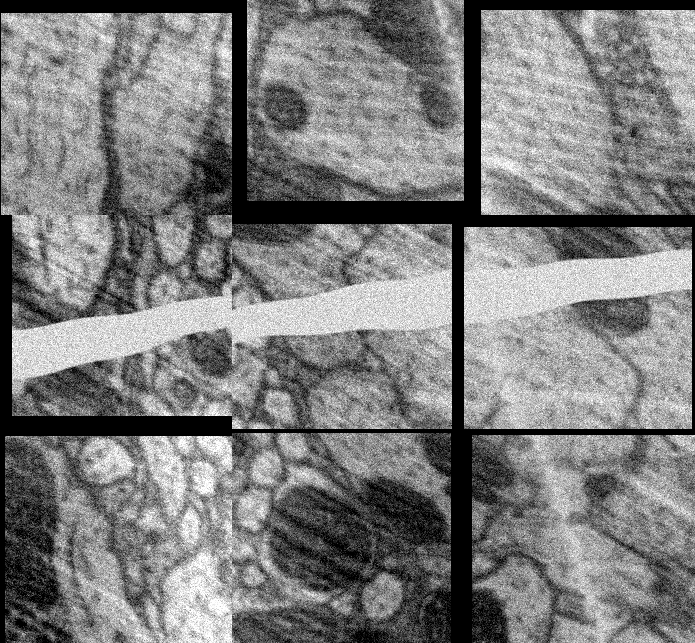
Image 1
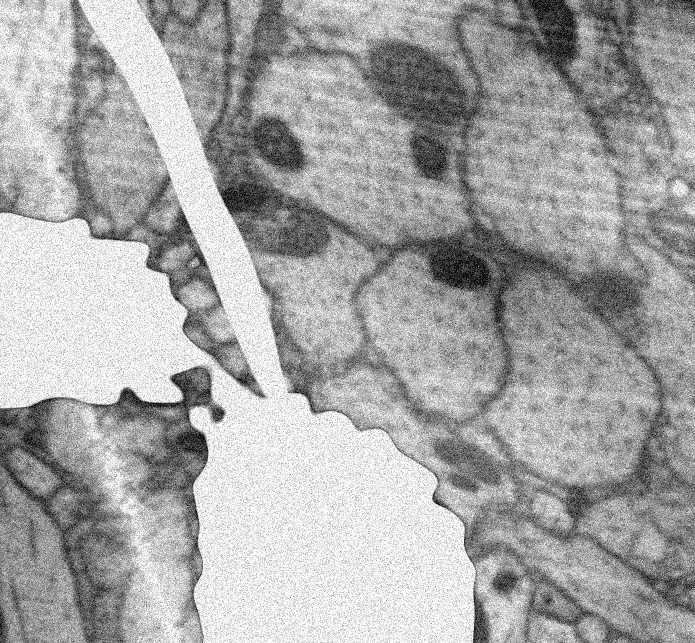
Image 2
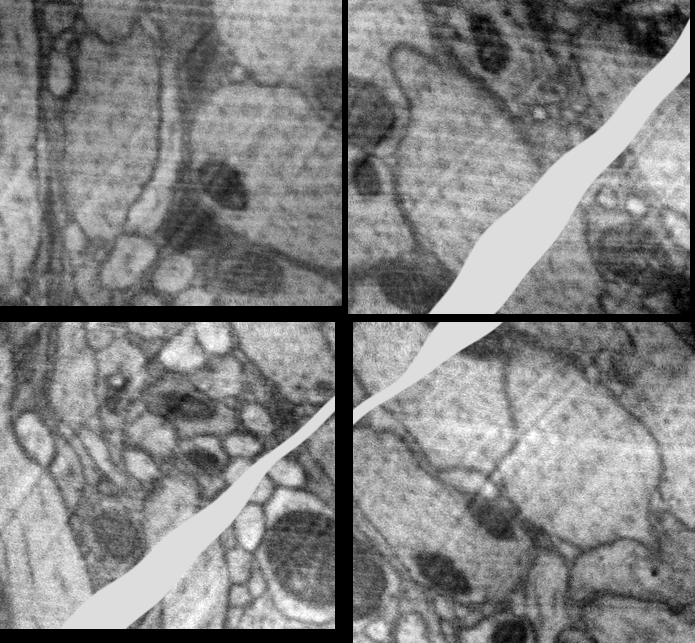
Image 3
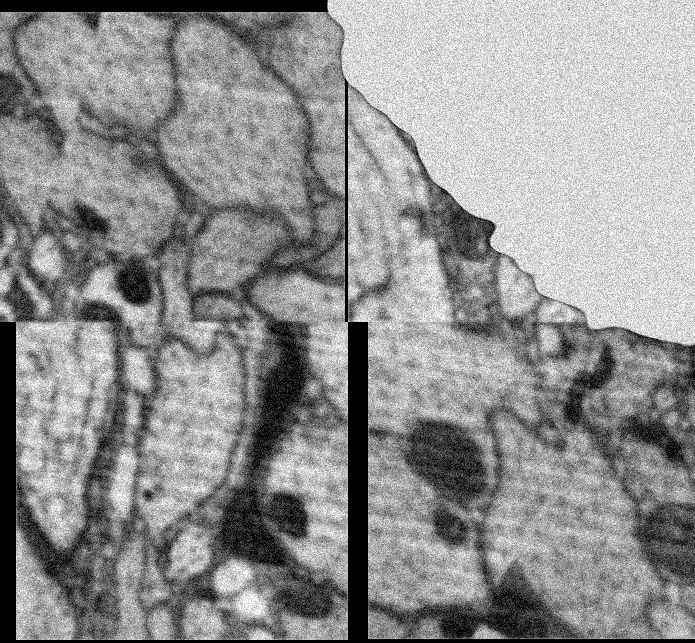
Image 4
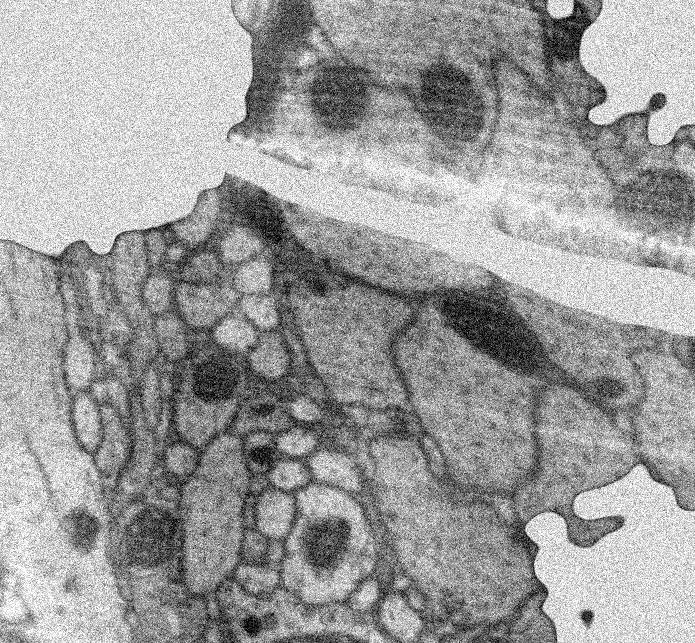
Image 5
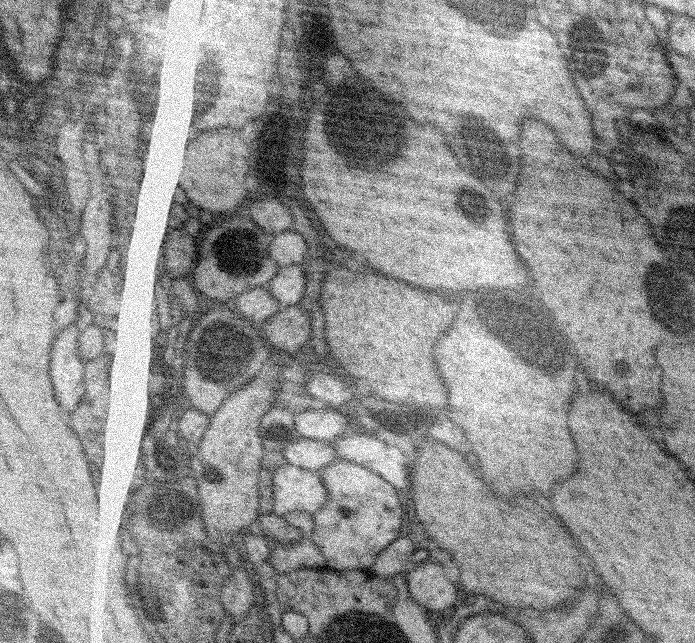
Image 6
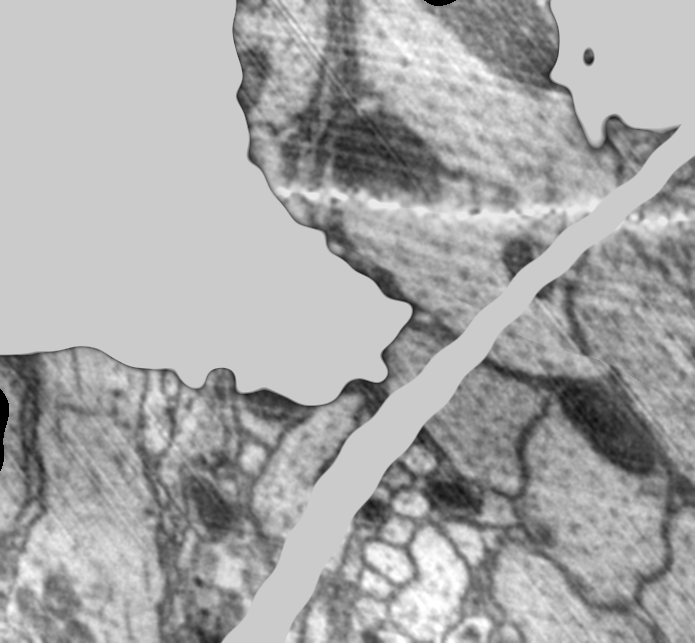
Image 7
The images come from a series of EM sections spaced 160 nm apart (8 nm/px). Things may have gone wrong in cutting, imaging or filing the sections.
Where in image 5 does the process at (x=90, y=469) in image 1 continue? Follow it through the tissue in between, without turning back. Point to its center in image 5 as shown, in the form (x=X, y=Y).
(x=88, y=421)

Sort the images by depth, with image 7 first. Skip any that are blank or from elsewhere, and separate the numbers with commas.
7, 6, 5, 4, 3, 2, 1

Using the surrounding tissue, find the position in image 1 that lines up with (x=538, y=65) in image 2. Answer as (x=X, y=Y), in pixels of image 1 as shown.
(x=552, y=31)

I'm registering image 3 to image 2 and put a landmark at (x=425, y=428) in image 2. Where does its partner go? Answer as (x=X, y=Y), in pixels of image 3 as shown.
(x=429, y=472)

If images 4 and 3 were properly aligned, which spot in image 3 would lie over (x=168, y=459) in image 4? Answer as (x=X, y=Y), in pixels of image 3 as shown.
(x=104, y=143)

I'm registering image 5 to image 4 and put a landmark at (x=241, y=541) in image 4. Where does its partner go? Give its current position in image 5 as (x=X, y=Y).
(x=236, y=222)

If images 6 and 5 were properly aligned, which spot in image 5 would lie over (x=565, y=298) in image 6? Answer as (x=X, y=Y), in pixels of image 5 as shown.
(x=540, y=313)

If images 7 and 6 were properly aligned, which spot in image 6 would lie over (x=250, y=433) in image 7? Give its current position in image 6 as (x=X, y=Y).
(x=200, y=391)

